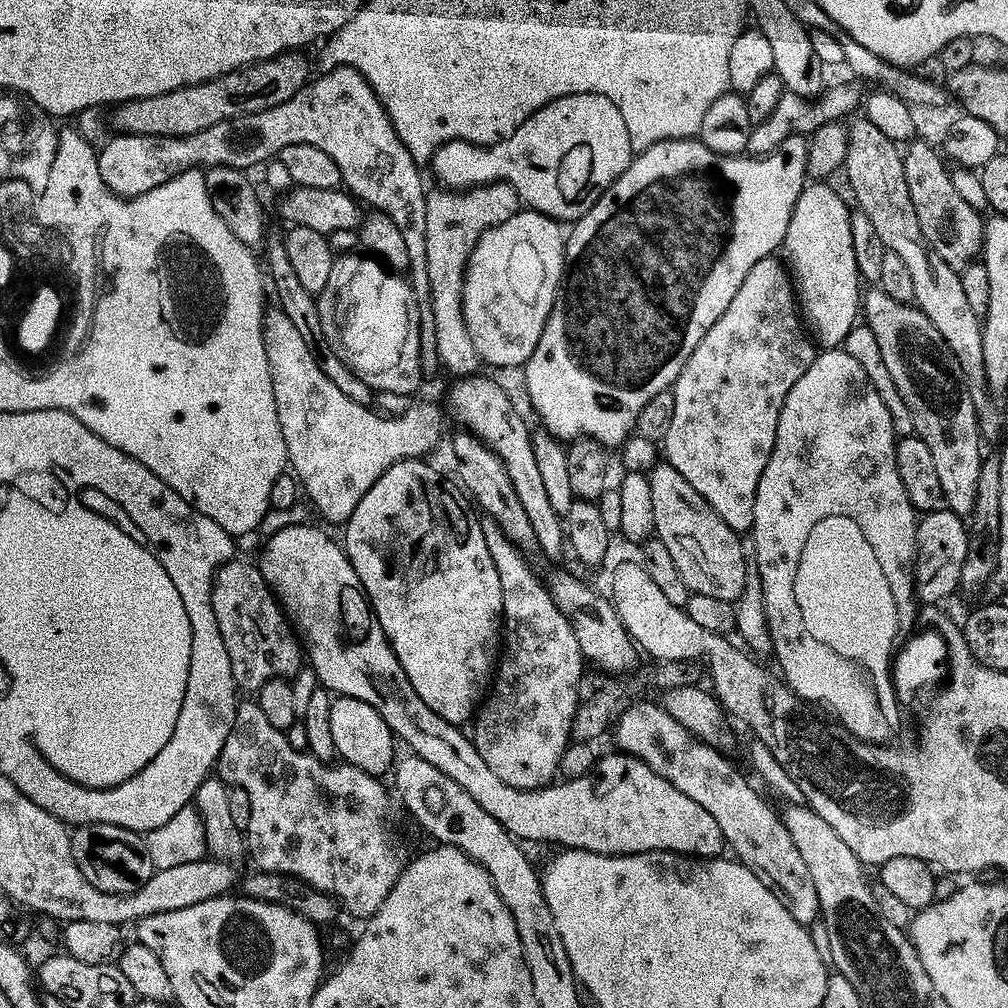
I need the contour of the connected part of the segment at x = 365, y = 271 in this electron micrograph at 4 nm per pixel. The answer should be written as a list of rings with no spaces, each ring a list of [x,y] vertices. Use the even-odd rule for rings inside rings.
[[[368,254],[337,255],[326,286],[316,296],[318,322],[322,322],[329,350],[376,392],[411,397],[420,384],[419,351],[404,352],[408,348],[408,300],[410,304],[409,281]]]

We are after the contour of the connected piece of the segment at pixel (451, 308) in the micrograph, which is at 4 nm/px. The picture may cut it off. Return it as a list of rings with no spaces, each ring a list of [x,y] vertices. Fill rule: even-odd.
[[[507,182],[477,184],[475,188],[463,190],[439,191],[429,191],[424,198],[426,202],[426,278],[430,280],[428,303],[432,305],[434,314],[434,338],[436,339],[440,367],[445,373],[448,371],[452,378],[463,378],[479,373],[482,368],[478,350],[474,350],[474,338],[470,338],[470,334],[466,330],[466,318],[462,306],[464,271],[478,238],[482,238],[482,234],[486,230],[514,218],[514,214],[521,211],[522,201],[520,195]]]

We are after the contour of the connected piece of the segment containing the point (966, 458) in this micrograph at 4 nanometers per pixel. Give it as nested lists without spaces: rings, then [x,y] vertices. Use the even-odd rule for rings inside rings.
[[[879,286],[869,288],[872,289],[862,296],[863,323],[878,342],[882,362],[886,362],[890,378],[894,378],[898,398],[902,398],[906,410],[910,410],[914,435],[926,442],[934,458],[943,503],[955,516],[971,517],[980,477],[982,441],[976,407],[964,385],[958,358],[954,358],[950,346],[946,346],[942,334],[934,330],[934,322],[919,308],[895,301]]]

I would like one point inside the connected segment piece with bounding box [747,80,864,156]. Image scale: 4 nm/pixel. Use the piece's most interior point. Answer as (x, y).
(794, 114)

